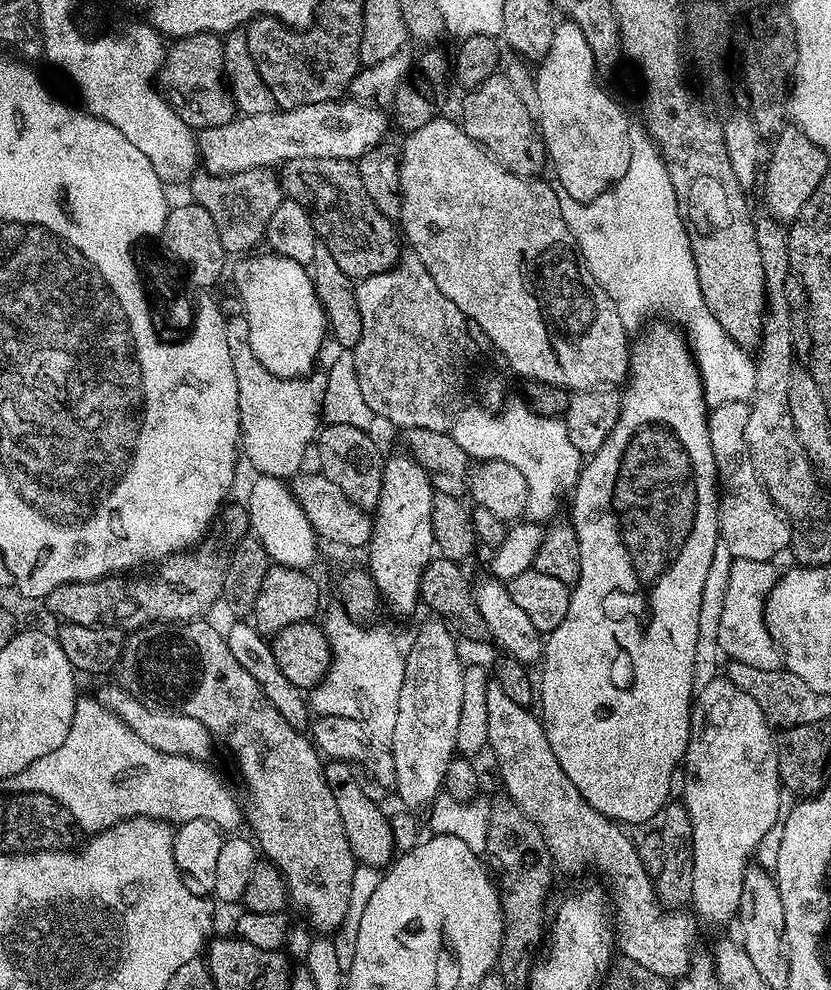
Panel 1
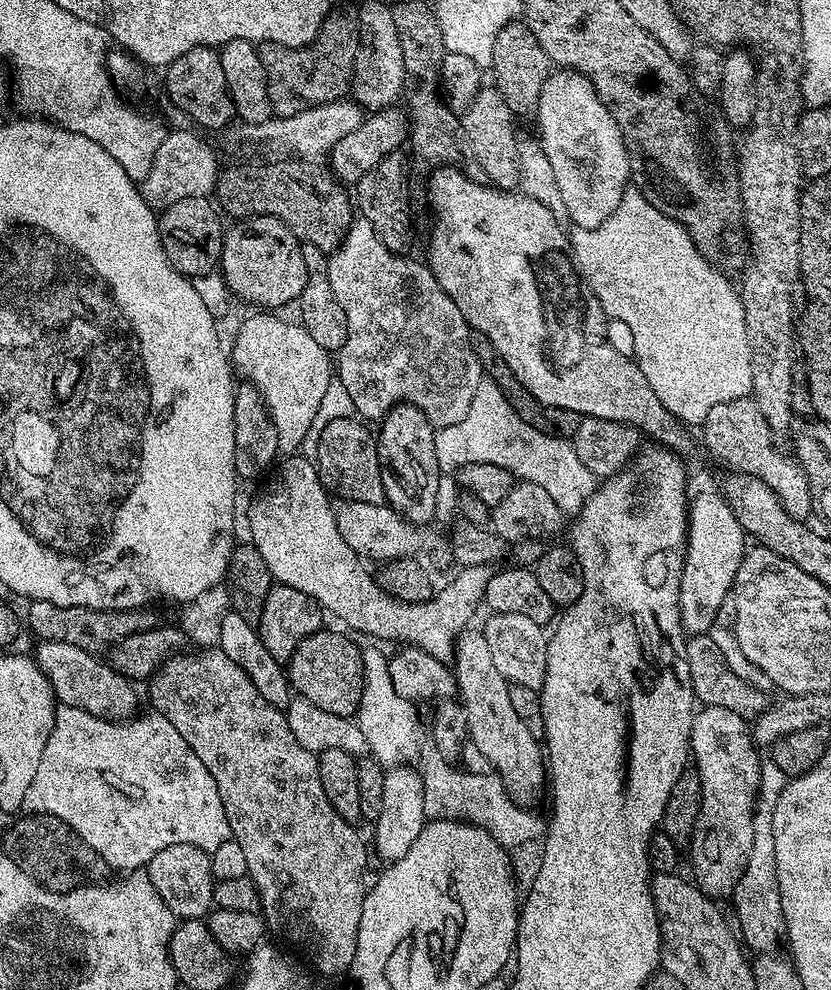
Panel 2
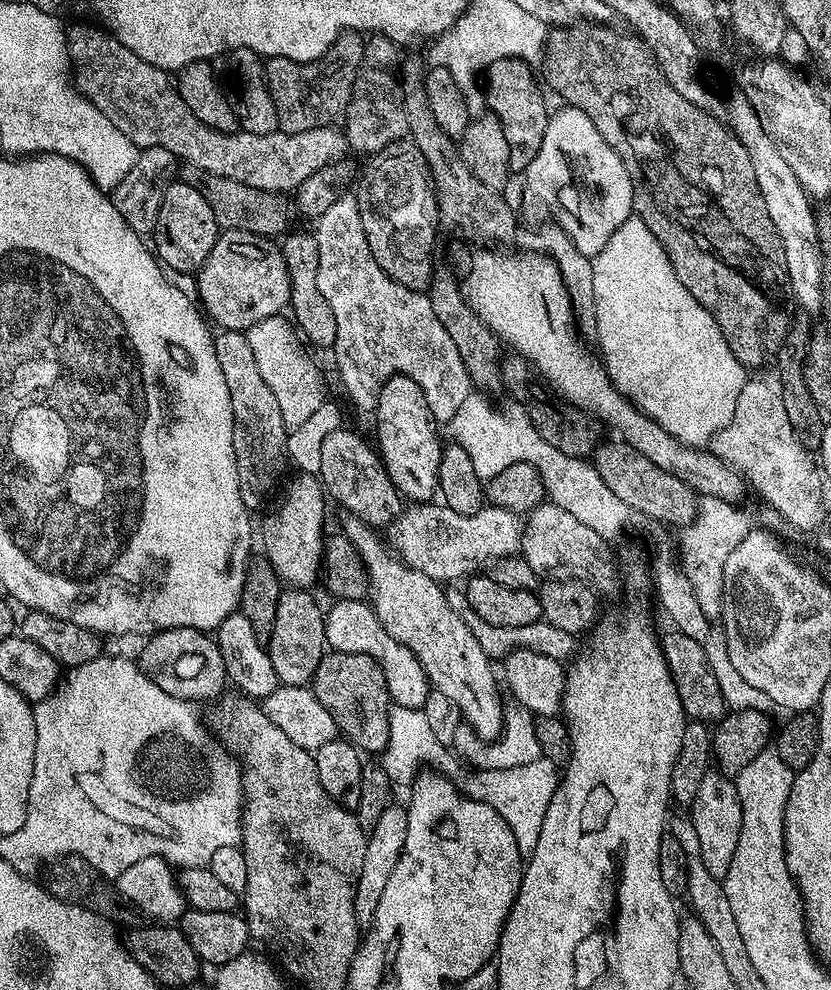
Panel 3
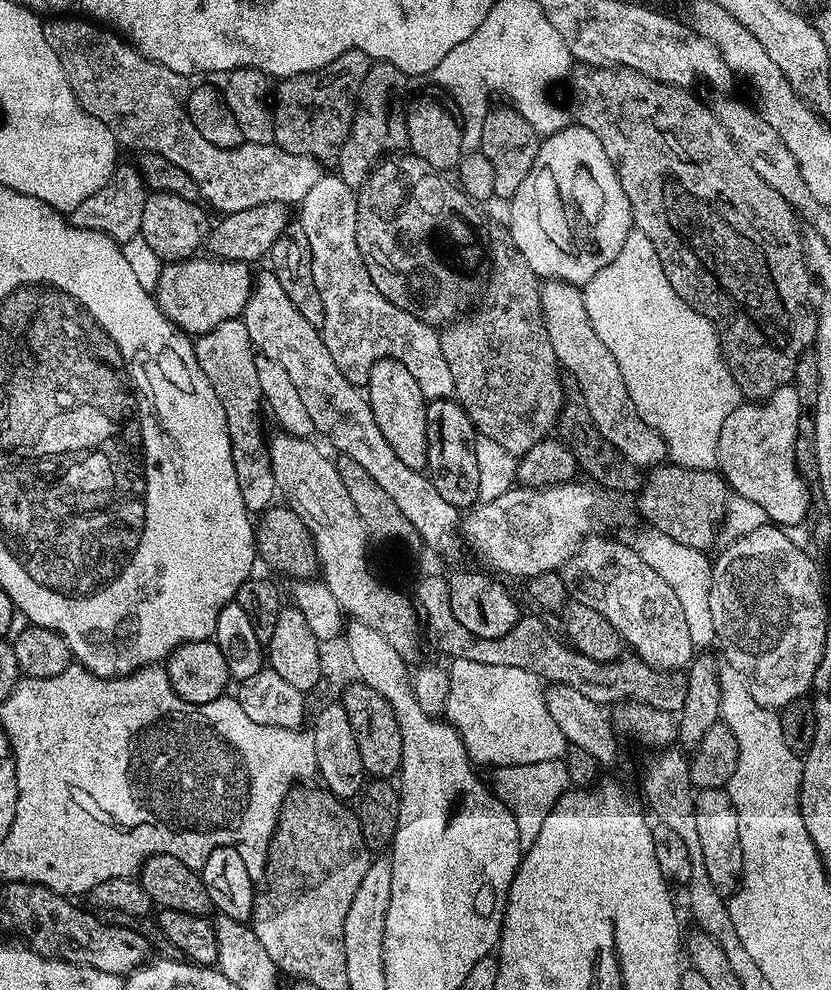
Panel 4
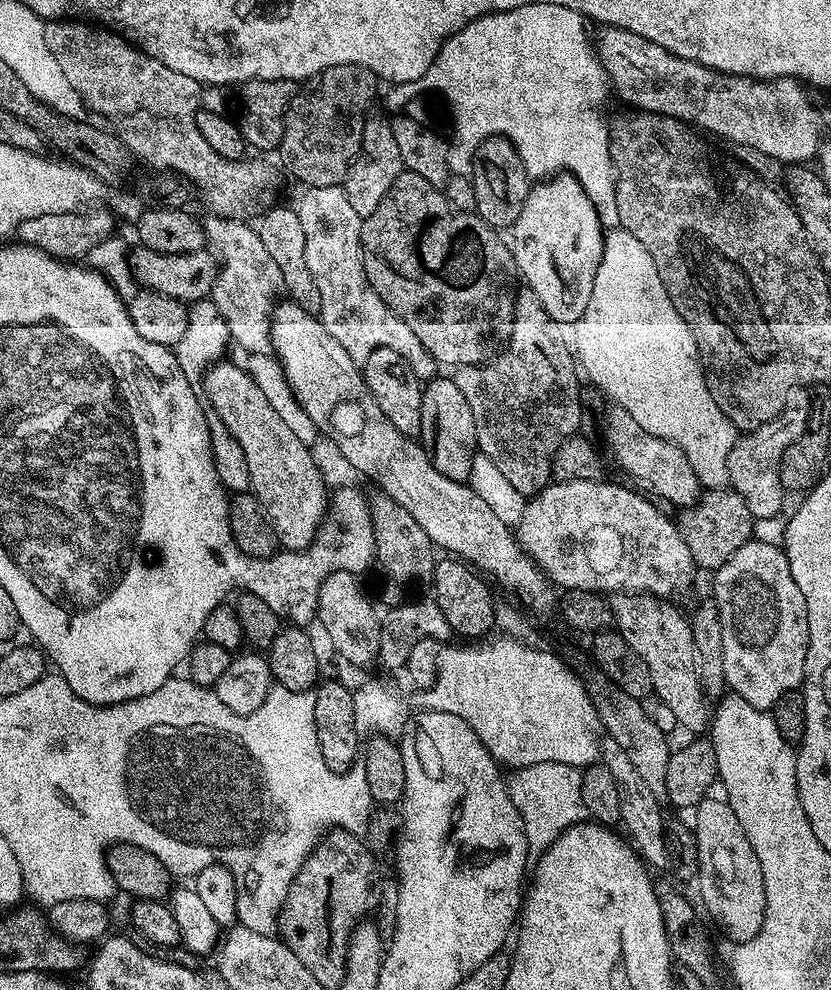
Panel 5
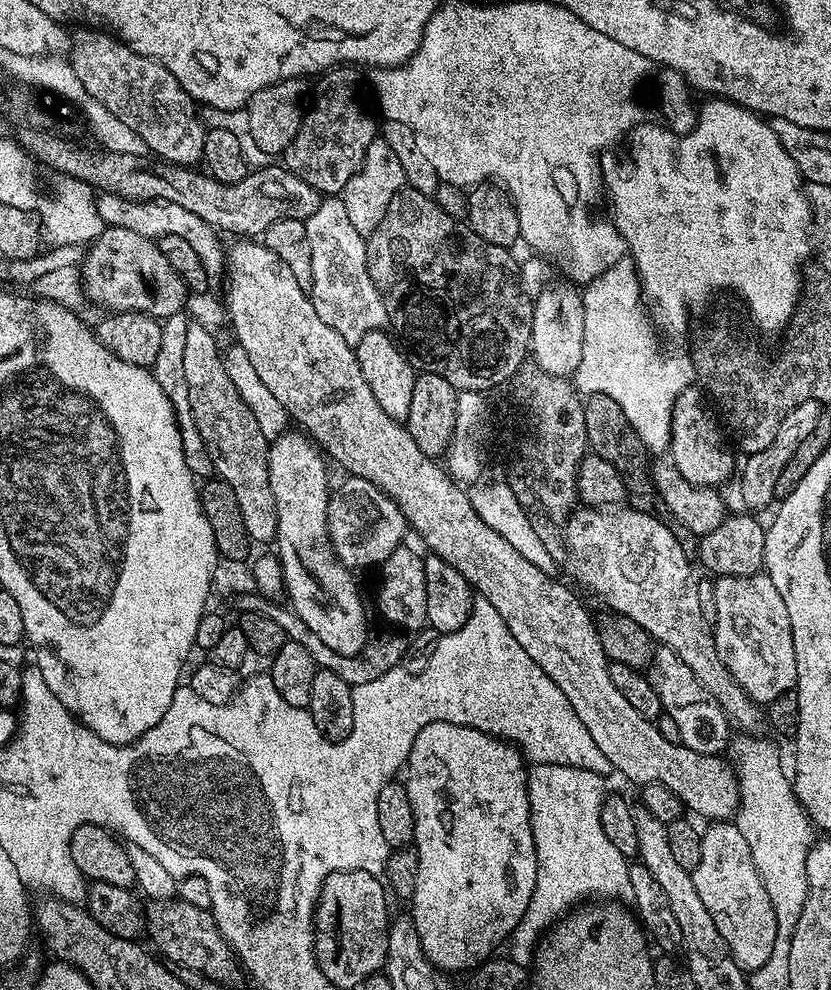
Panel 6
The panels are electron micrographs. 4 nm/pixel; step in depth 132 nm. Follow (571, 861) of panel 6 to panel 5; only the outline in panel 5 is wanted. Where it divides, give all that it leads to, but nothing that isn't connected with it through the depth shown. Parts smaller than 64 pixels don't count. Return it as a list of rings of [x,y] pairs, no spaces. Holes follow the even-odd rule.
[[[538,762],[538,766],[517,768],[509,775],[512,777],[507,777],[508,798],[514,802],[516,815],[520,816],[524,823],[526,848],[529,853],[544,853],[567,828],[573,828],[576,824],[585,823],[588,811],[586,806],[582,806],[582,778],[580,773],[581,769],[566,766],[562,762]]]

